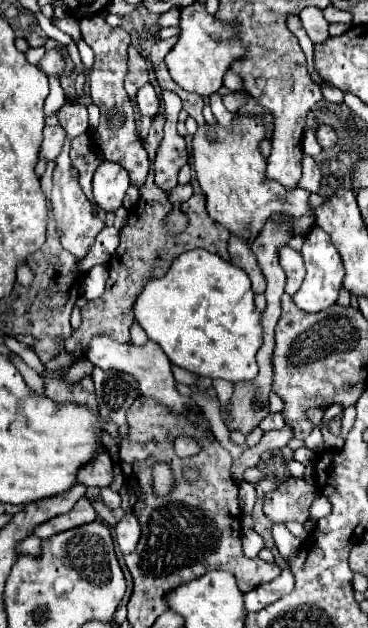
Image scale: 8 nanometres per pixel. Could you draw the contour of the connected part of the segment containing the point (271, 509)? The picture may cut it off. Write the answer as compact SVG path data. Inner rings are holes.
M288 478L288 482L266 494L264 514L274 524L286 524L290 520L302 524L304 520L308 520L308 508L314 498L316 486L298 478Z

